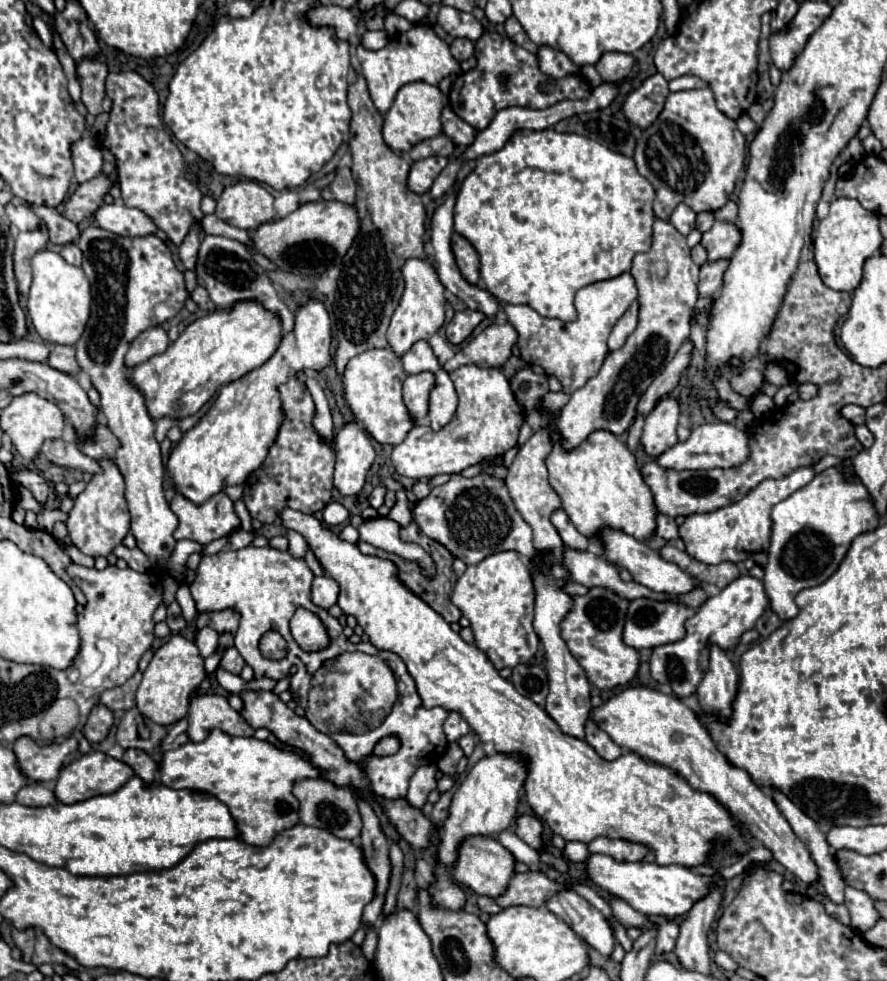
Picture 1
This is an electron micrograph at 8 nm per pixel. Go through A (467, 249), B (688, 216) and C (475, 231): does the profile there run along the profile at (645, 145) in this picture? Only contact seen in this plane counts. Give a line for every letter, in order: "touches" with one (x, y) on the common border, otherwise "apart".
A: apart
B: touches (679, 204)
C: touches (648, 182)

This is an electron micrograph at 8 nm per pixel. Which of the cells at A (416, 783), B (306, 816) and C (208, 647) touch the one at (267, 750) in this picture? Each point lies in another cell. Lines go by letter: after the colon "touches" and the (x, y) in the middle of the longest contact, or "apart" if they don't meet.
A: apart
B: touches (296, 797)
C: apart

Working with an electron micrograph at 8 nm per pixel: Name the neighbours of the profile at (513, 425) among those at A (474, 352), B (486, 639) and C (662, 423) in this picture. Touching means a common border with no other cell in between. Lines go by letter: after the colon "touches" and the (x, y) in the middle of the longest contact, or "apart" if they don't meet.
A: touches (476, 366)
B: apart
C: apart

